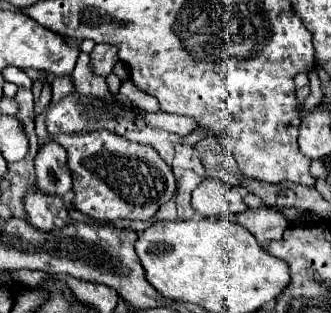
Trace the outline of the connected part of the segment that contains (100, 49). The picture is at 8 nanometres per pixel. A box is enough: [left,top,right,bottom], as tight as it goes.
[90,45,120,77]

